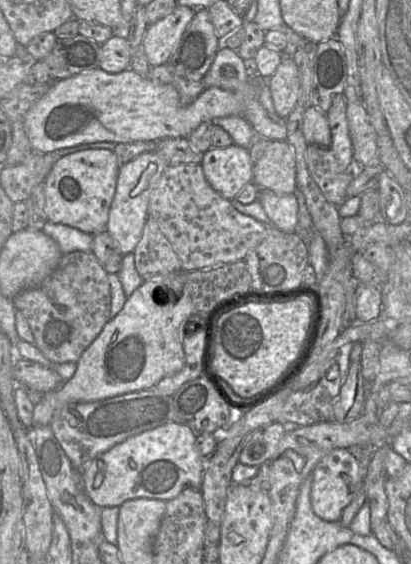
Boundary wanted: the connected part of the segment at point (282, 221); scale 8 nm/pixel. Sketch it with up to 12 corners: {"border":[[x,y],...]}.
{"border":[[260,190],[258,201],[272,225],[295,232],[295,194]]}

